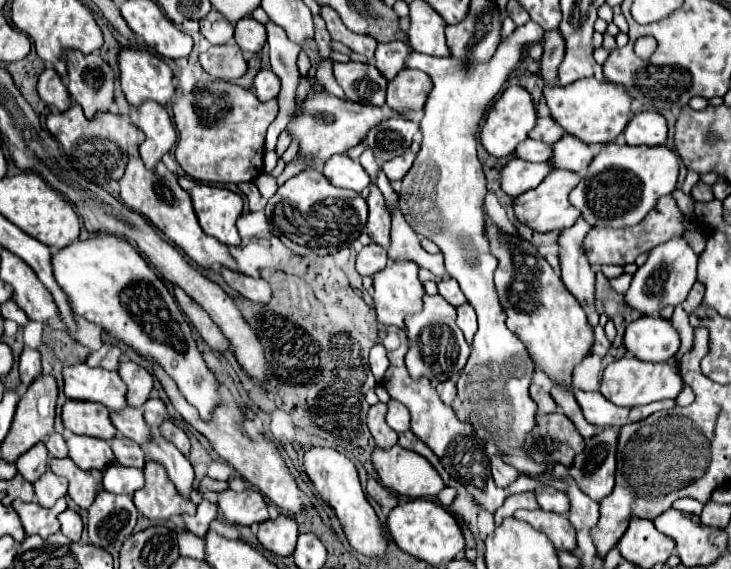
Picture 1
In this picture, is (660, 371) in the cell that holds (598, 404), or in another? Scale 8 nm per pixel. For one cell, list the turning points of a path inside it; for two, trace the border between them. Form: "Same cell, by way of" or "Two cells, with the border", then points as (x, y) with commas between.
Two cells, with the border (600, 391), (607, 400), (620, 407), (644, 406), (651, 404), (651, 402), (675, 399)

